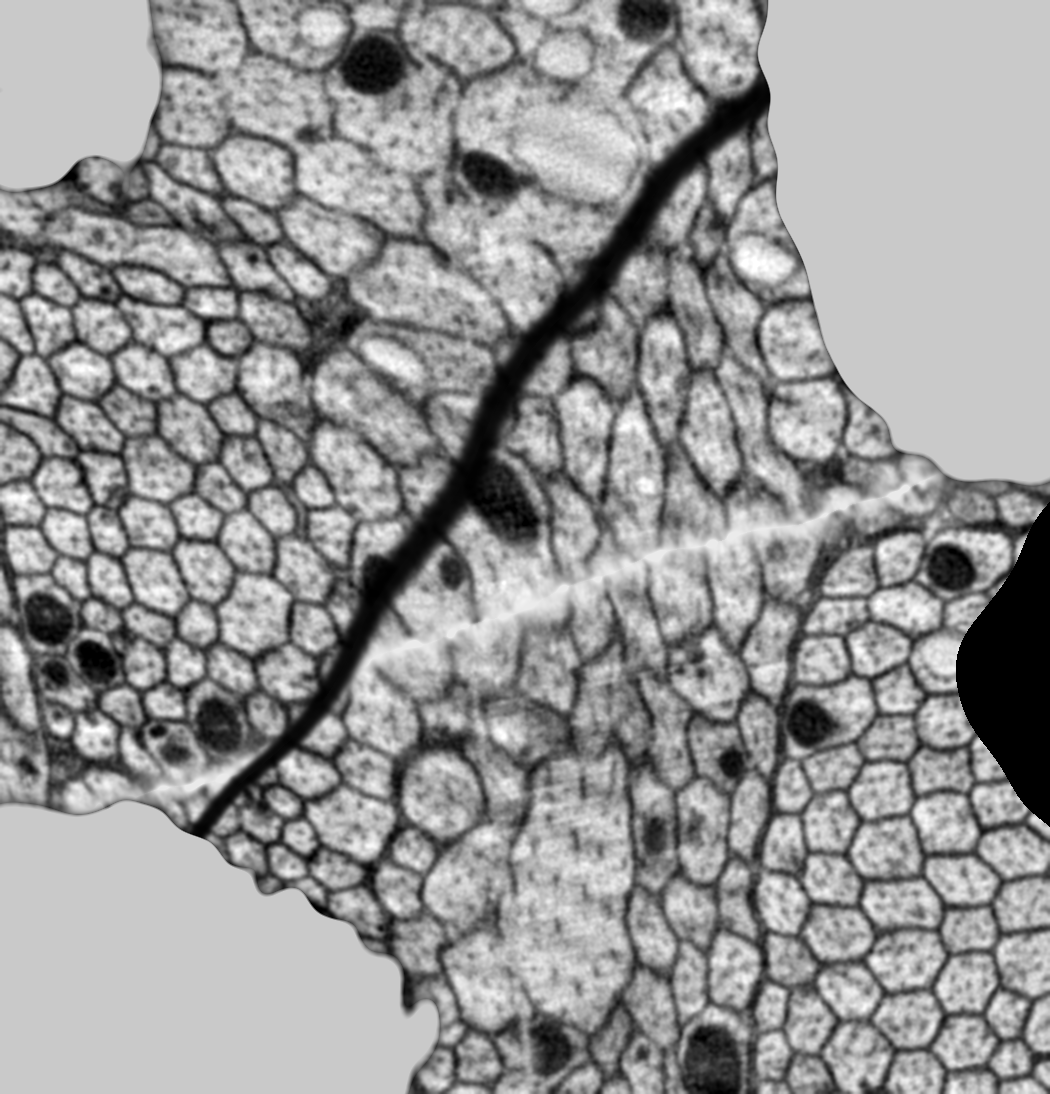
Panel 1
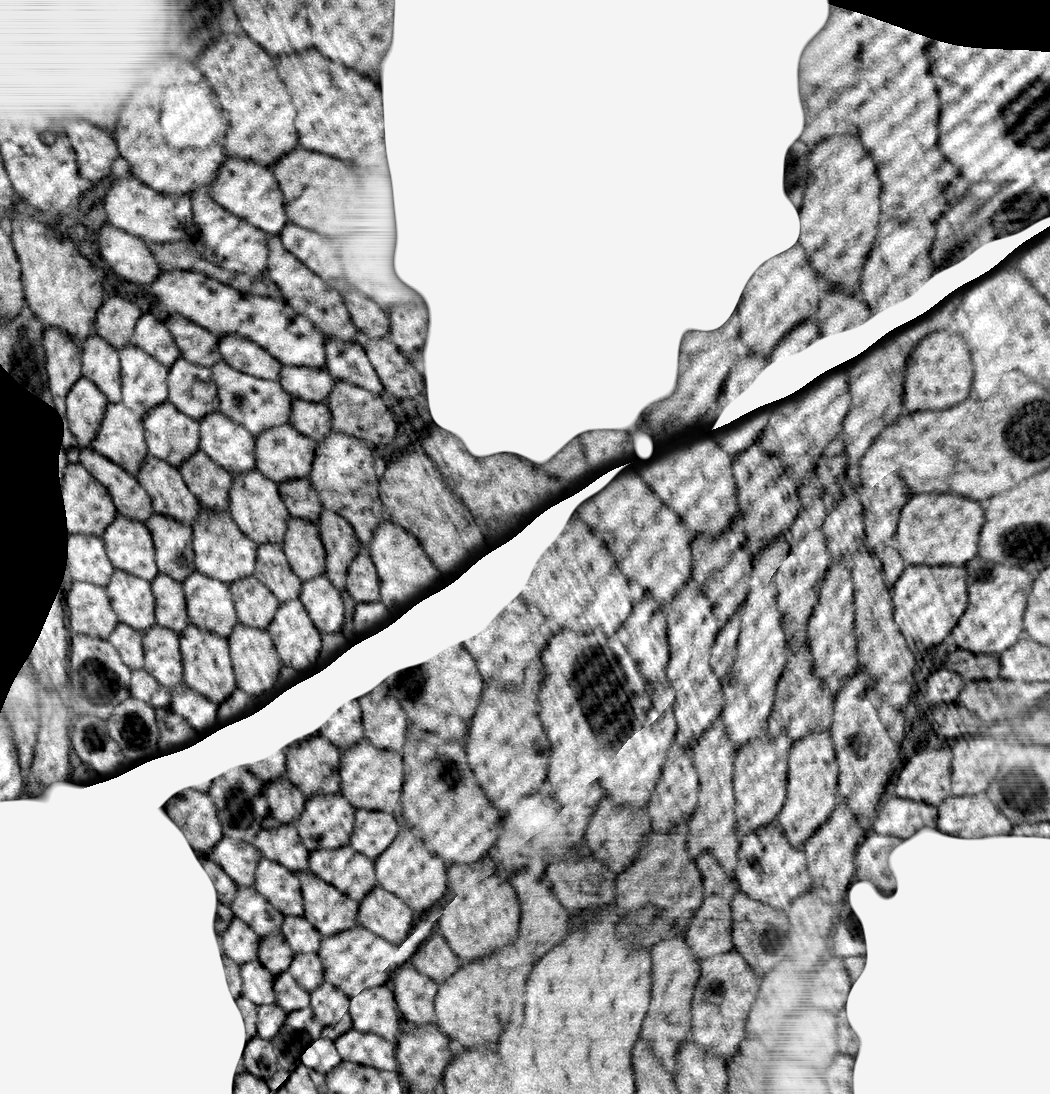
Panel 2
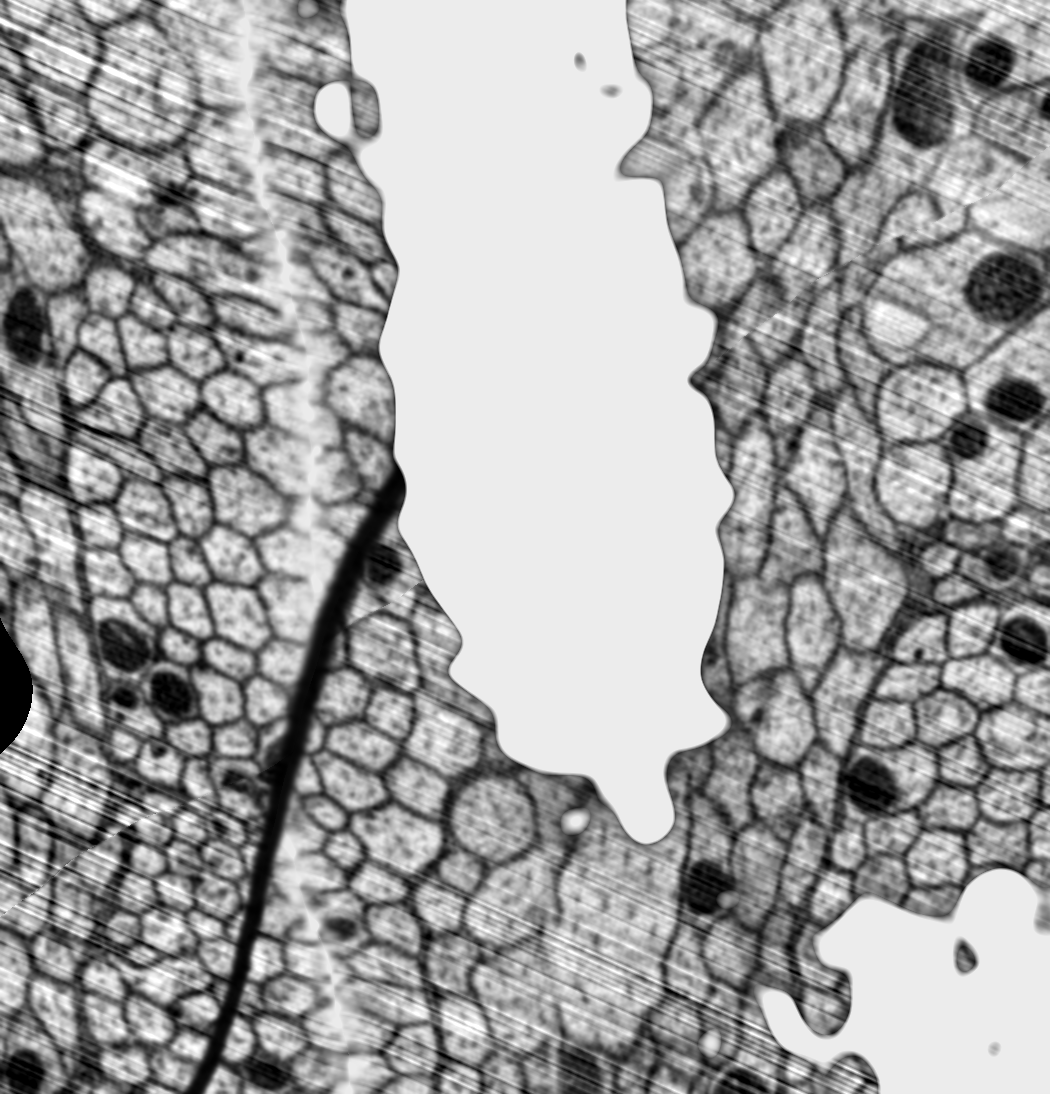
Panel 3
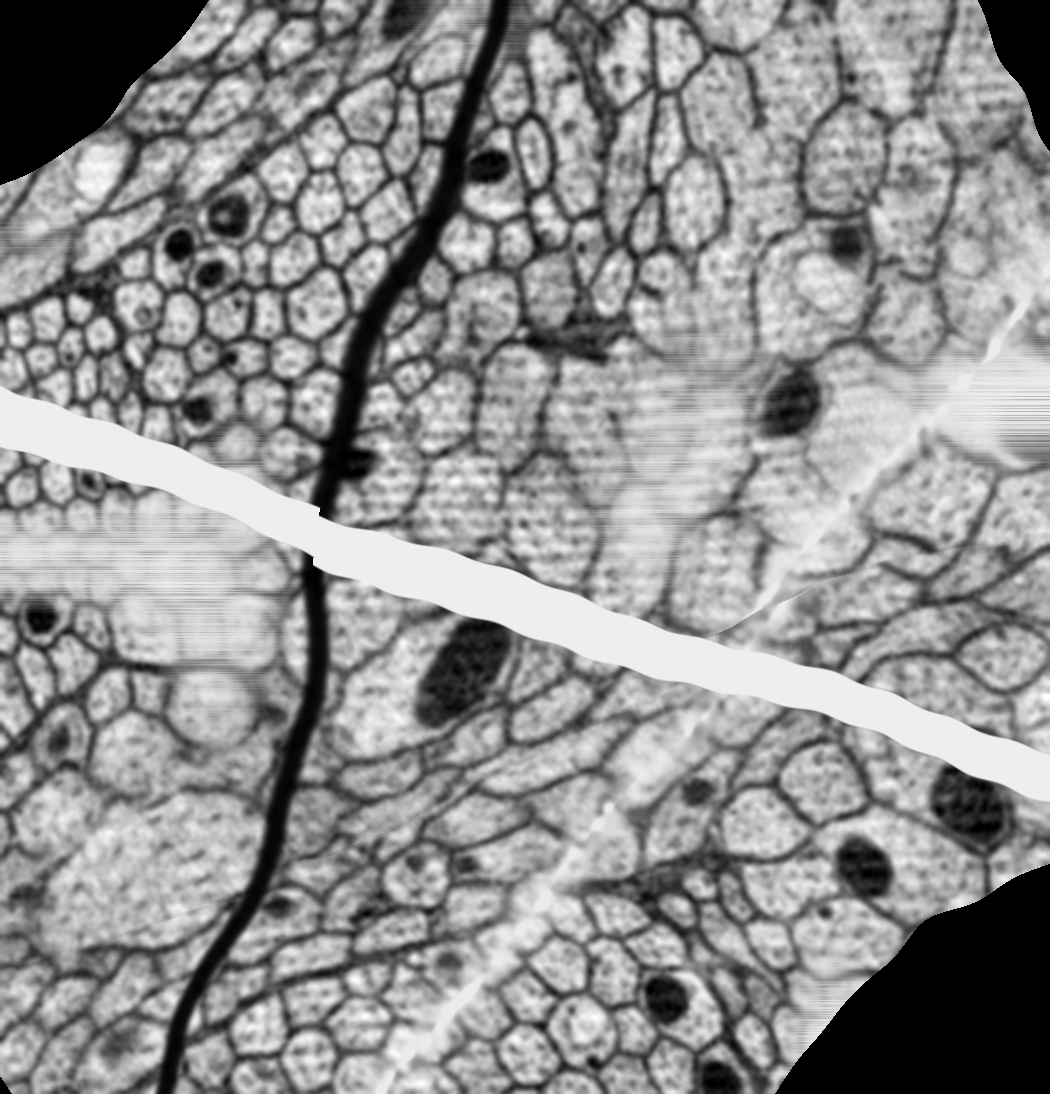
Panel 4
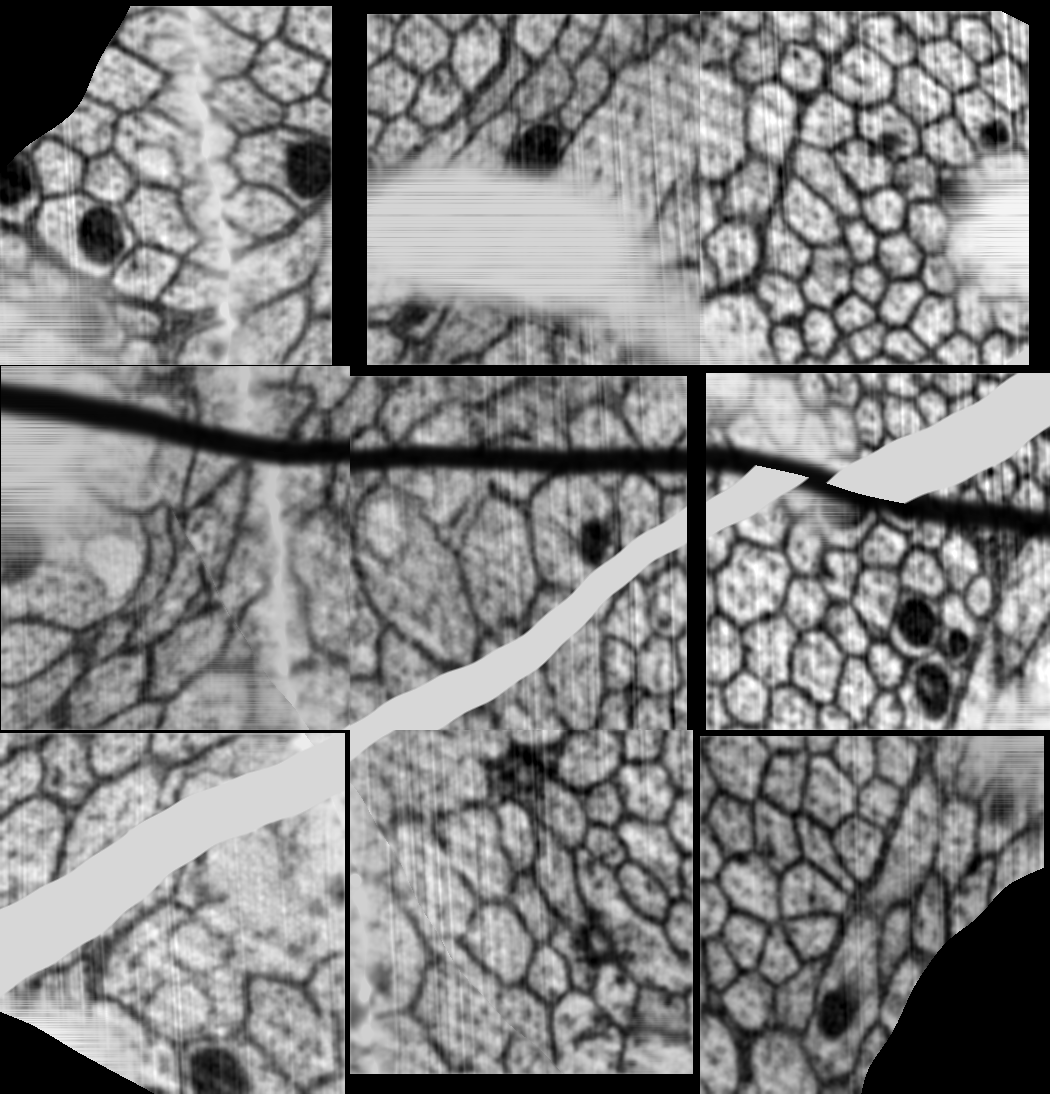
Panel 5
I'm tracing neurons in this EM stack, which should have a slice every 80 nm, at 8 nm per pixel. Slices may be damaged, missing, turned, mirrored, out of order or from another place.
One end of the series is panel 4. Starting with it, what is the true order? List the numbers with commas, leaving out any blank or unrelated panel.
4, 2, 1, 3, 5

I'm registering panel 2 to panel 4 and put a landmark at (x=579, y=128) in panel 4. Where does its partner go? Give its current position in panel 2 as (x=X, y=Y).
(x=258, y=317)

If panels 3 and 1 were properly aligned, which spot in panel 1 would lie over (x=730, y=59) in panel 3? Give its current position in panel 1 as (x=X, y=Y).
(x=647, y=21)

